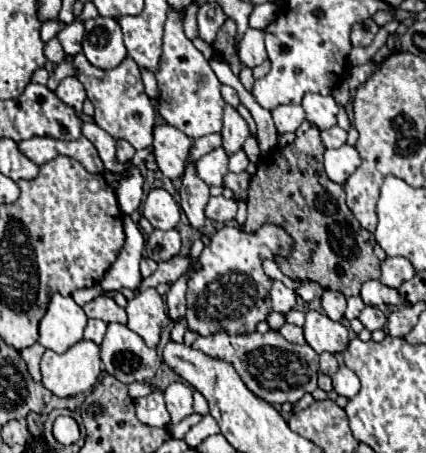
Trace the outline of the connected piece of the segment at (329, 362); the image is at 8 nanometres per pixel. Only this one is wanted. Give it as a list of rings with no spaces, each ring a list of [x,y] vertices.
[[[323,352],[321,354],[321,358],[319,358],[319,364],[321,364],[321,372],[323,374],[327,374],[327,376],[333,376],[335,372],[337,372],[337,358],[333,356],[333,354],[329,354],[329,352]]]

